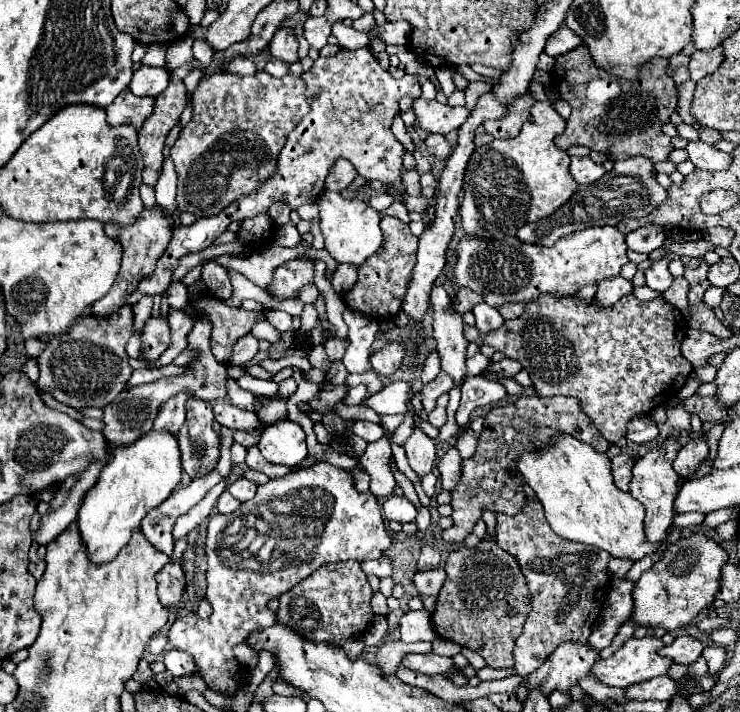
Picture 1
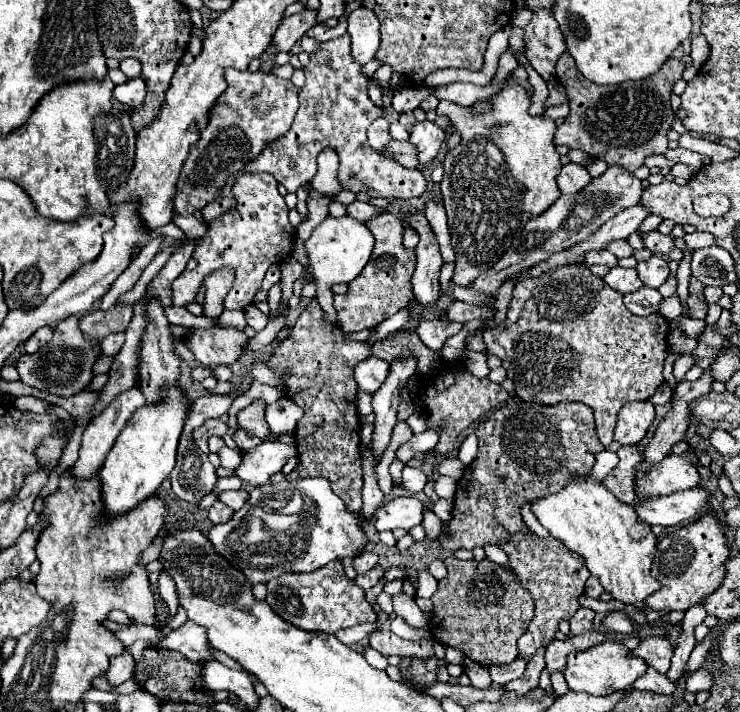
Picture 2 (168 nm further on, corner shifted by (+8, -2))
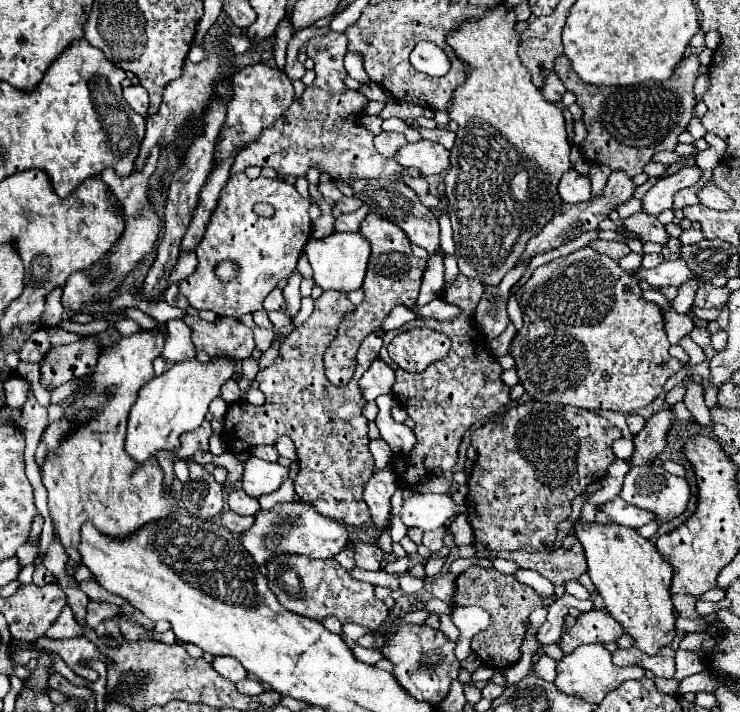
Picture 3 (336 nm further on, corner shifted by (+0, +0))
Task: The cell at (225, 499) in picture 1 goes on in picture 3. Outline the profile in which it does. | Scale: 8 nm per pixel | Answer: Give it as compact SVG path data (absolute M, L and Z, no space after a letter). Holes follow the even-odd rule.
M226 510L220 520L222 520L222 526L234 534L242 534L254 524L254 516L240 516L240 514L234 514L232 510Z

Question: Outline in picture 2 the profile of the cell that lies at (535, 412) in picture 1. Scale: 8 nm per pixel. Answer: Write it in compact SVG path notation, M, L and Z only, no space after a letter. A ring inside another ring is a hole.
M558 402L554 406L508 404L484 418L476 428L476 436L478 456L458 482L452 520L446 522L448 534L442 530L438 536L440 548L446 552L498 544L508 540L508 532L526 532L520 506L560 492L574 472L590 472L594 456L604 450L594 430L594 412L582 402Z

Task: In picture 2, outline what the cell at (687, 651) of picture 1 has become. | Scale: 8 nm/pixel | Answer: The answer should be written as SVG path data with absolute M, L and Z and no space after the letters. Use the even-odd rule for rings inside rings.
M652 636L642 638L640 646L636 650L632 650L634 656L646 660L646 664L656 668L660 674L668 672L672 652L674 652L674 646L666 638L652 638Z

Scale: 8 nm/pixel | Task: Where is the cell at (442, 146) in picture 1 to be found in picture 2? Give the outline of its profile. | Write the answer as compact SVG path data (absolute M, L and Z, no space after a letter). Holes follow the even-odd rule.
M392 140L386 146L386 156L394 158L398 164L402 164L404 168L416 168L418 166L418 156L414 156L414 146L406 140L406 142L398 142Z

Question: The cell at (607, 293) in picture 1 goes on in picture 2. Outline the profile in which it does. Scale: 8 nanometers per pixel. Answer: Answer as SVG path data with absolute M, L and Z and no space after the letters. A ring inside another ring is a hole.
M620 266L612 268L602 280L604 280L606 286L616 288L620 294L634 292L634 290L638 290L642 286L642 282L636 276L636 270L626 270L626 268L620 268Z

